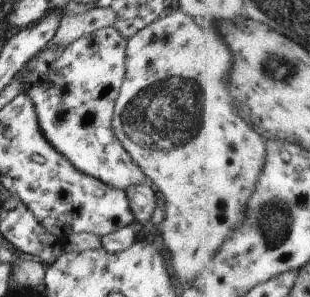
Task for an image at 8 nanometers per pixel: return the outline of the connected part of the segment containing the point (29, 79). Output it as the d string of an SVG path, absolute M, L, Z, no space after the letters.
M105 27L81 36L67 46L53 46L51 43L39 51L28 62L27 68L20 72L21 82L26 86L24 91L37 112L39 130L51 142L51 146L55 146L55 150L59 150L59 154L63 154L79 172L121 190L137 186L141 182L149 182L131 155L123 148L112 127L114 106L125 78L127 43L128 40L119 34L117 28Z

